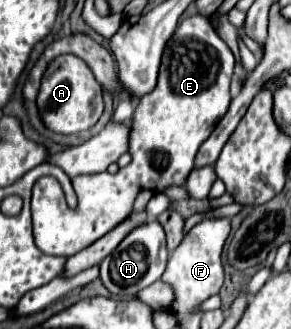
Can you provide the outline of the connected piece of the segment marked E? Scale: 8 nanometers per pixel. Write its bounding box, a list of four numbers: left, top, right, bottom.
[31,16,235,256]

